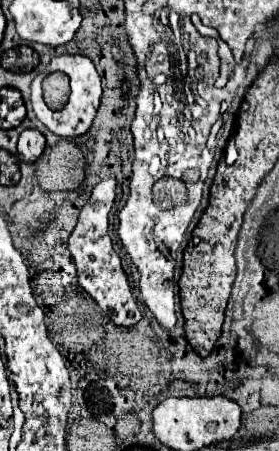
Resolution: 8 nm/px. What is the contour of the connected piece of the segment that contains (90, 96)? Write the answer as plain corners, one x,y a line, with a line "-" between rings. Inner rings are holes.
63,54
63,56
55,56
43,72
39,72
35,76
35,80
31,82
31,104
33,104
33,112
35,116
57,136
61,138
73,138
73,136
79,136
79,134
85,134
95,118
95,112
99,108
99,98
101,98
101,78
99,78
99,72
95,70
95,64
91,62
91,58
87,56
71,56
71,54
-
49,72
65,72
69,78
71,78
71,94
69,94
69,100
67,104
61,108
61,110
51,110
43,96
41,96
41,80
49,74

